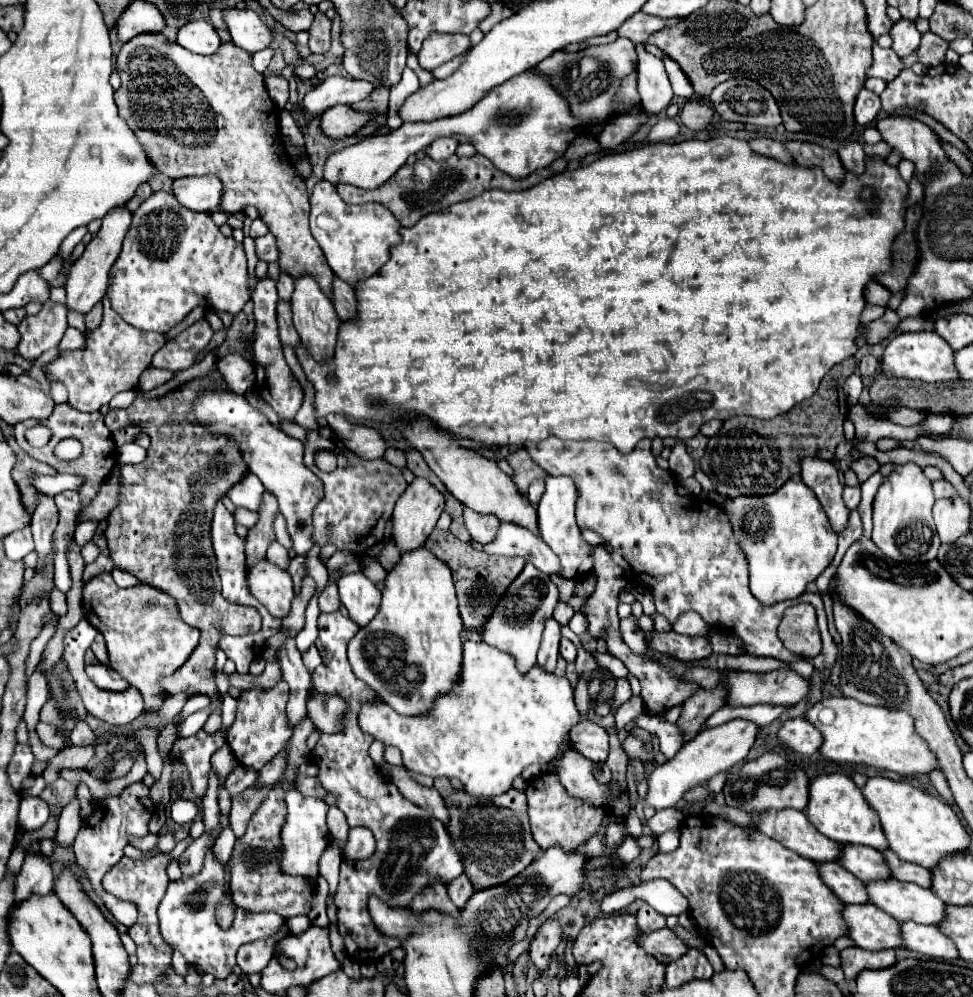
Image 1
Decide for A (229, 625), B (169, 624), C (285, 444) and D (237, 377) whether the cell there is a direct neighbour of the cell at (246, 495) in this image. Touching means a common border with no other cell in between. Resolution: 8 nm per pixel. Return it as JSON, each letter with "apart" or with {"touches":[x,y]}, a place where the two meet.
{"A":{"touches":[236,482]},"B":"apart","C":{"touches":[258,479]},"D":"apart"}

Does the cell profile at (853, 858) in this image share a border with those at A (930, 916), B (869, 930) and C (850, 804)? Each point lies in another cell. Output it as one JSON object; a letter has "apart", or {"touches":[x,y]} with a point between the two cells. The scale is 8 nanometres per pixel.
{"A":{"touches":[877,879]},"B":"apart","C":{"touches":[862,844]}}

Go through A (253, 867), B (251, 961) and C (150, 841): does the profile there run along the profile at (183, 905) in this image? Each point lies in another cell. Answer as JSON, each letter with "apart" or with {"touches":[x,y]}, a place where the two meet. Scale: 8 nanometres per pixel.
{"A":{"touches":[261,911]},"B":{"touches":[247,943]},"C":"apart"}

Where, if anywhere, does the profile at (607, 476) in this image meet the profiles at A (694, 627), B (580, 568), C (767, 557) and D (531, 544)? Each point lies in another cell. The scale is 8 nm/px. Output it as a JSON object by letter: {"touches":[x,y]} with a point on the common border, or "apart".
{"A":{"touches":[697,614]},"B":{"touches":[576,495]},"C":{"touches":[744,557]},"D":"apart"}

